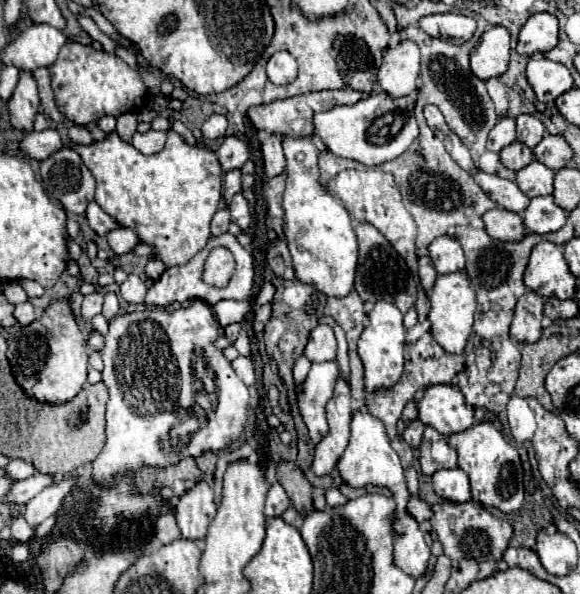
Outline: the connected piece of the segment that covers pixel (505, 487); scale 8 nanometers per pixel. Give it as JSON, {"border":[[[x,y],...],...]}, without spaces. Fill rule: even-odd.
{"border":[[[479,422],[469,430],[451,434],[449,444],[457,450],[459,468],[471,480],[473,500],[499,508],[501,512],[513,512],[523,504],[523,468],[519,452],[491,422]]]}

